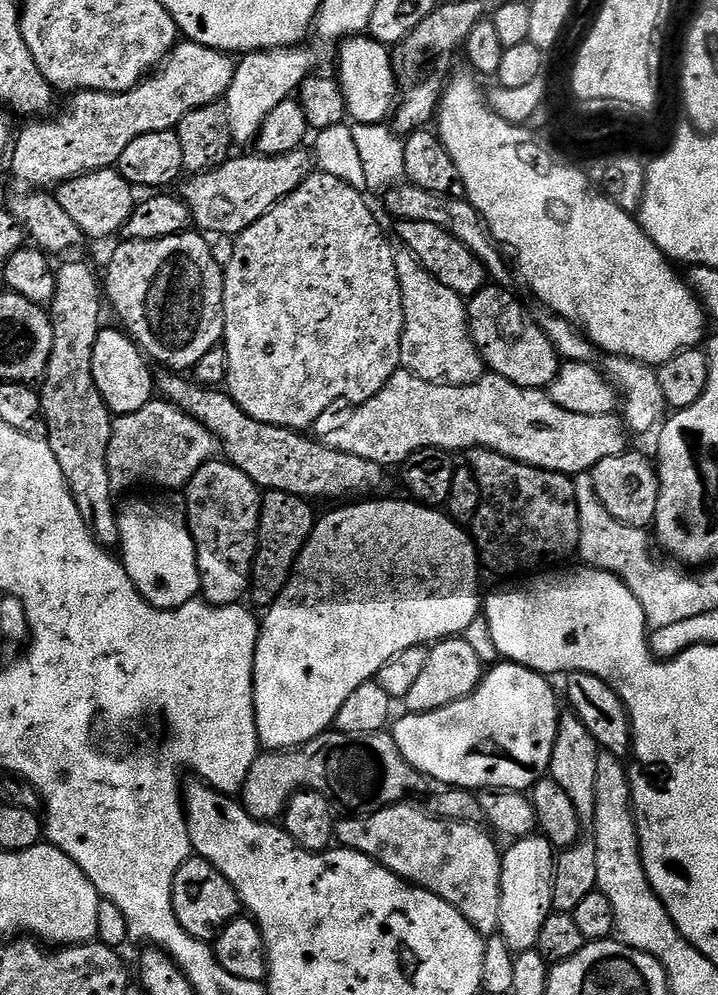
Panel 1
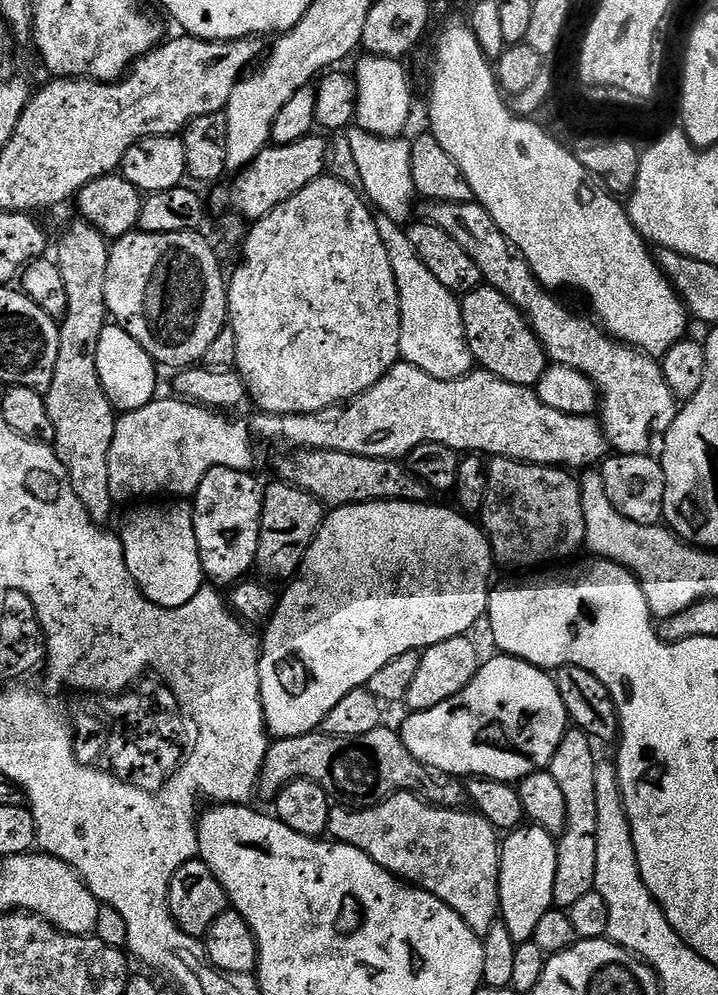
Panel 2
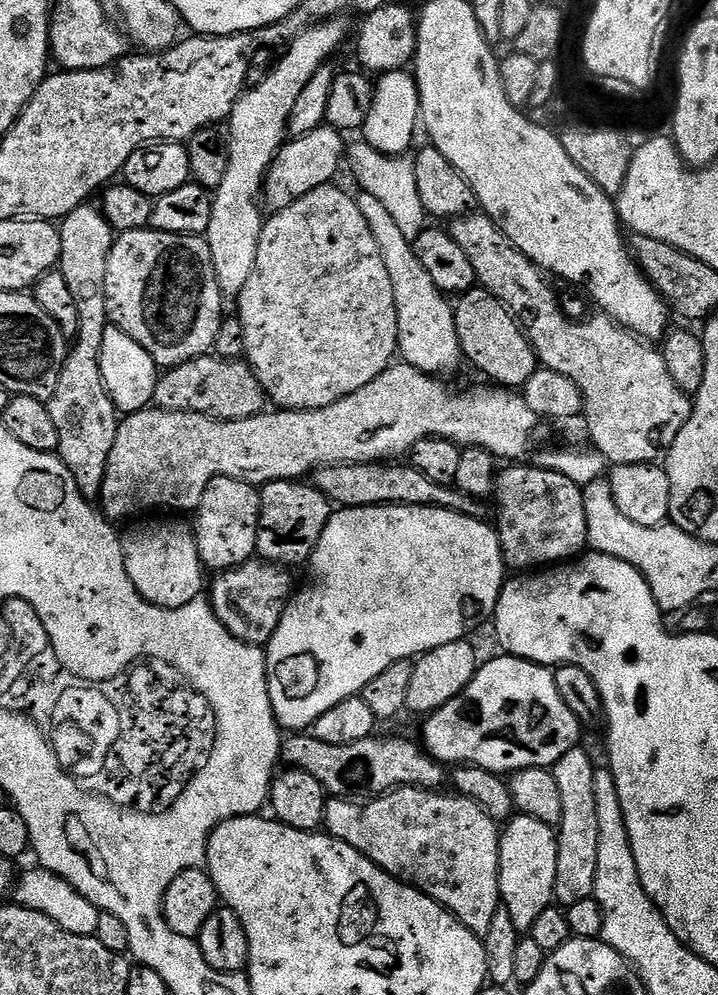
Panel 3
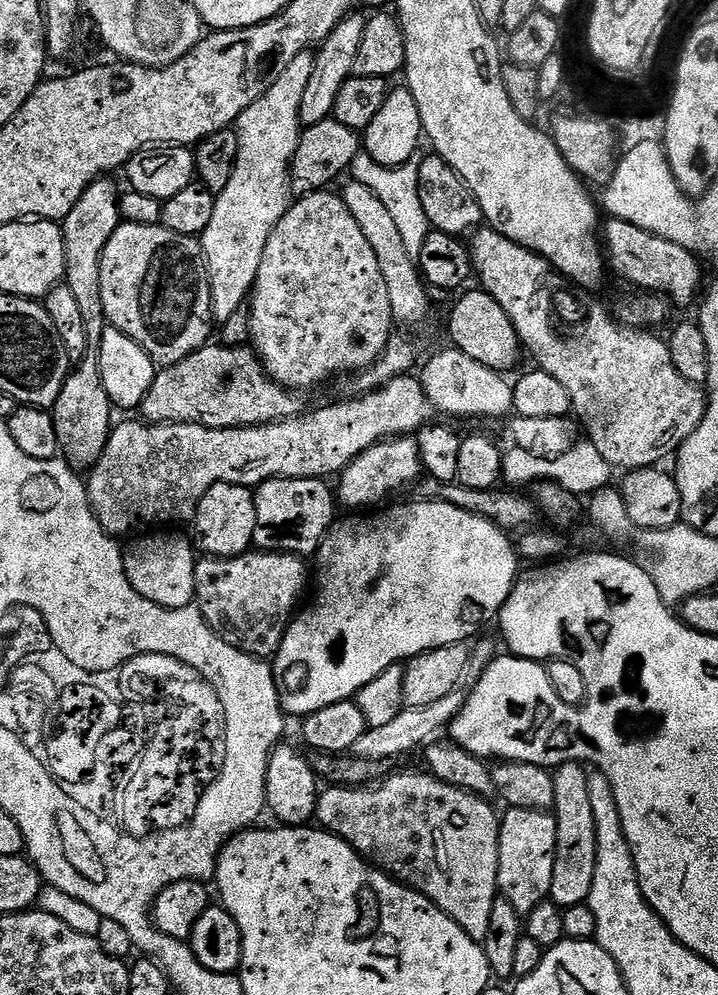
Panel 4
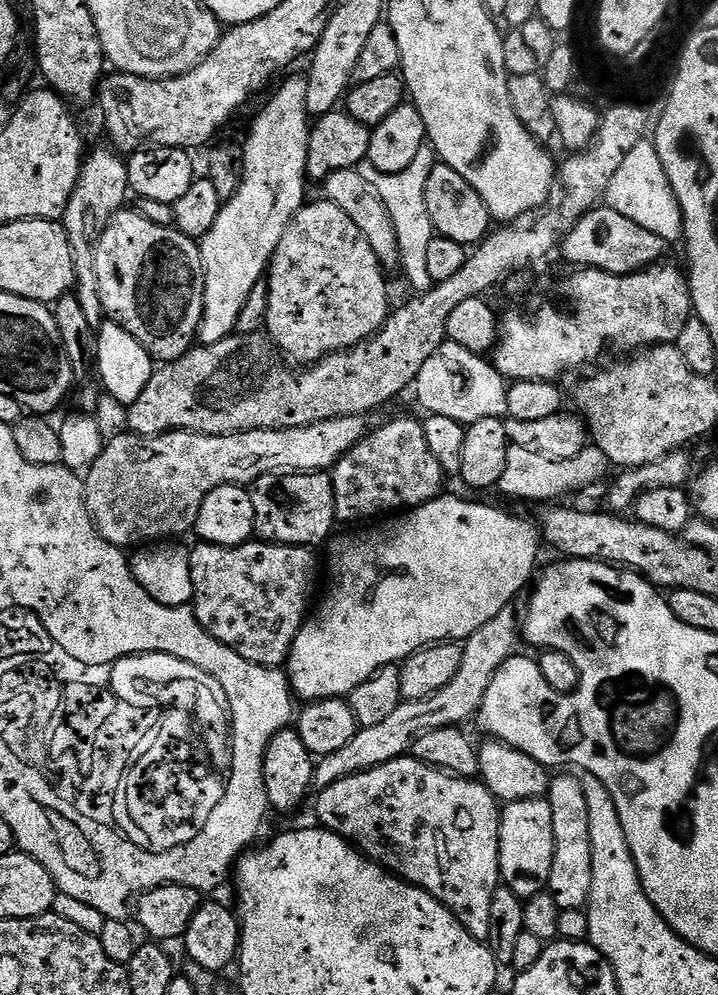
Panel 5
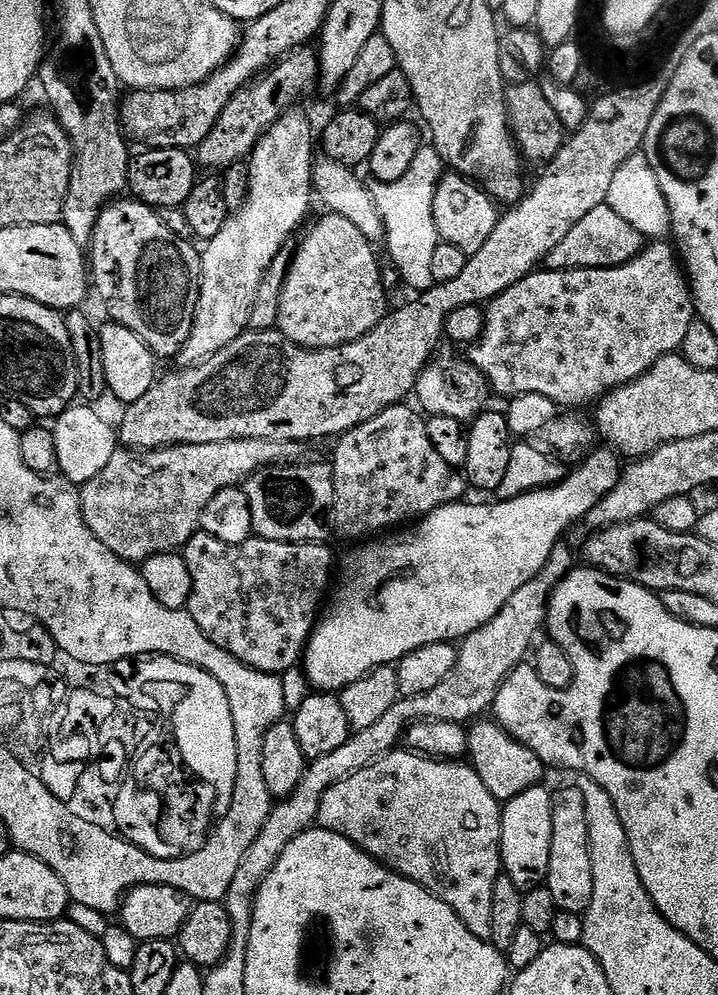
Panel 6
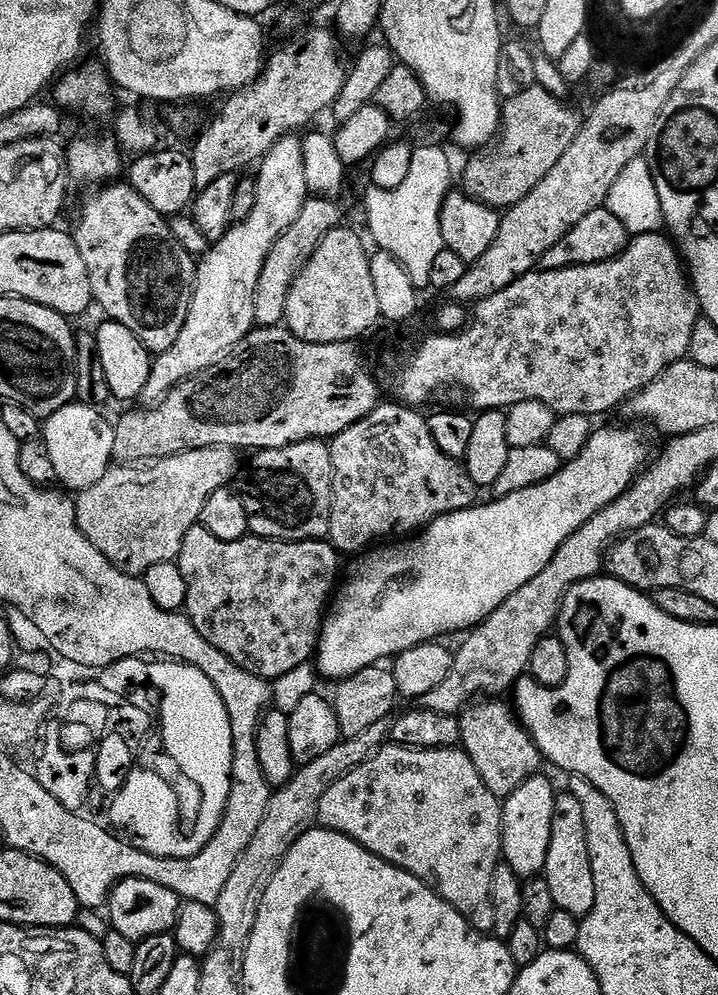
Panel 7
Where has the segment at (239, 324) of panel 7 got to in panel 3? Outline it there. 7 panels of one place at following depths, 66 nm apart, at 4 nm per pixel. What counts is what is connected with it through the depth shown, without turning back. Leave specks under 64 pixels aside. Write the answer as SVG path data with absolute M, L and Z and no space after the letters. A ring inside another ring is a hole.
M347 19L321 20L299 33L277 59L281 60L277 62L276 69L261 84L253 83L245 91L226 121L230 166L226 170L226 178L222 178L222 186L214 190L210 226L206 233L218 286L225 297L239 297L242 286L246 286L246 278L250 278L250 270L258 254L260 231L266 219L258 203L264 177L276 153L286 143L288 119L294 110L294 102L298 102L302 94L302 86L306 86L306 82L310 82L319 68L325 67L331 61L328 59L343 46L348 36L348 24L344 20Z

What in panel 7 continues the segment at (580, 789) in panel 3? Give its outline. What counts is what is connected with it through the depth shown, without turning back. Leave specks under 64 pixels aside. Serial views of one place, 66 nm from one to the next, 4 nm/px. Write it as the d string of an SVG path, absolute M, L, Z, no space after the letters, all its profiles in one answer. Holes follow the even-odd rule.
M567 790L556 793L554 823L550 825L550 854L546 854L543 880L550 886L557 909L583 918L594 910L596 887L594 870L590 870L590 846L586 846L586 821L578 798Z

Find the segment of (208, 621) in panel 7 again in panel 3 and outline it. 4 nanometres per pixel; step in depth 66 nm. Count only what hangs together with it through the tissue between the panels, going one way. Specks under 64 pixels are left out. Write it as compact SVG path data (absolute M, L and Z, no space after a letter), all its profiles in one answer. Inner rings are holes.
M253 558L246 564L219 573L216 581L210 584L212 609L214 614L218 614L218 622L222 622L222 626L226 626L226 630L230 630L230 634L243 644L266 646L274 630L278 630L284 607L292 599L294 583L288 572L291 571L287 567Z

